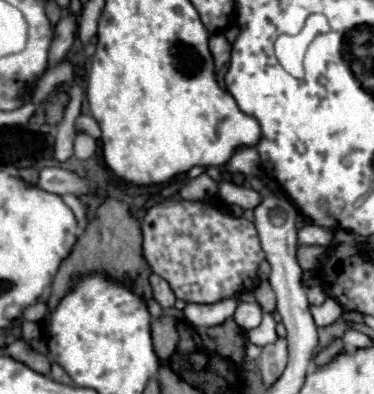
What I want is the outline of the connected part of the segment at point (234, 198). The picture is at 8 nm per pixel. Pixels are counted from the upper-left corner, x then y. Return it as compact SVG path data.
M209 168L207 172L209 172L209 176L211 176L213 180L219 182L219 196L221 196L227 204L237 204L237 206L241 206L243 210L247 210L247 208L253 210L253 208L257 208L257 206L261 204L263 196L261 196L259 192L255 192L255 190L251 190L251 188L243 188L243 186L235 186L235 184L227 182L227 180L219 174L217 168Z

